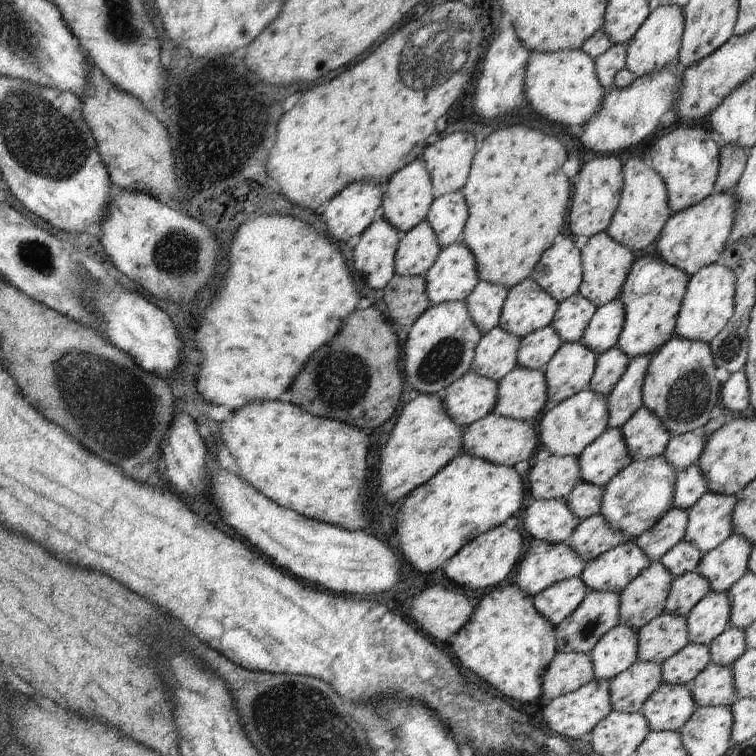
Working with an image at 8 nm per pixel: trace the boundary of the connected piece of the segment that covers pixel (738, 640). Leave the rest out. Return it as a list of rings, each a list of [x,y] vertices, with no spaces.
[[[728,627],[709,644],[712,664],[730,668],[746,651],[744,629]]]

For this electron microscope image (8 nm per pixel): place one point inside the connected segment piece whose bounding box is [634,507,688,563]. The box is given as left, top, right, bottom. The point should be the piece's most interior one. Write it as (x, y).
(670, 529)

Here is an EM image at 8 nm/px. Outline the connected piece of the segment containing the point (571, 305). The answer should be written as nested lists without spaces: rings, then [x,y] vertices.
[[[578,292],[559,303],[550,326],[563,343],[578,343],[596,309],[592,301]]]

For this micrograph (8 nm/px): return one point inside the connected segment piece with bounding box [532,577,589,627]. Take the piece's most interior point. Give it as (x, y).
(555, 603)

